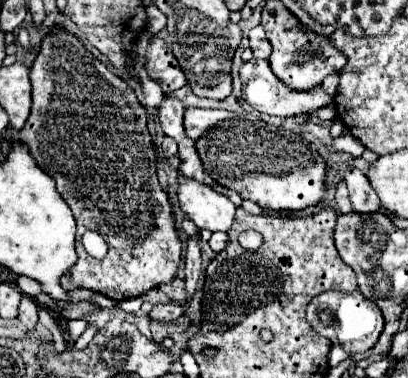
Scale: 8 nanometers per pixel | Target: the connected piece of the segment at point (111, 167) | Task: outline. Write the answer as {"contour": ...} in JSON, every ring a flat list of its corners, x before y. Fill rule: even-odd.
{"contour":[[54,29,42,41,42,49,30,69,30,81,32,111,18,139,28,147,36,165,44,173,52,175,58,193,68,203,78,223,78,263,60,279,62,287,66,291,90,289,114,301,124,301,130,297,142,297,150,289,172,283,180,265,182,243,172,205,156,175,156,153,146,127,148,115,136,99,134,89,130,89,130,85,114,75,104,63,94,59,74,35,60,29],[88,229,98,231,108,243,108,255,104,259,94,259,84,251,82,235]]}

